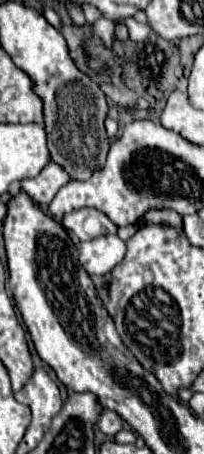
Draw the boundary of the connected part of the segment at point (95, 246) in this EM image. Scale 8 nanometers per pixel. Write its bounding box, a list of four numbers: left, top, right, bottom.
[80,236,126,276]

